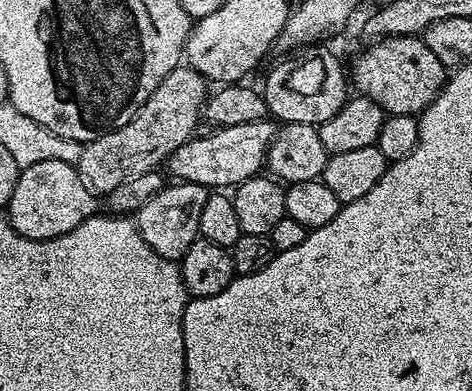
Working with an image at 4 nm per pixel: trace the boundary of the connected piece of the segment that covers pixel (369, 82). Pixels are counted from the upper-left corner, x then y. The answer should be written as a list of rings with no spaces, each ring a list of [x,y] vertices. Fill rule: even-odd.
[[[385,35],[368,44],[349,67],[354,90],[372,99],[387,115],[422,115],[447,82],[448,68],[437,61],[429,45],[418,35]]]

